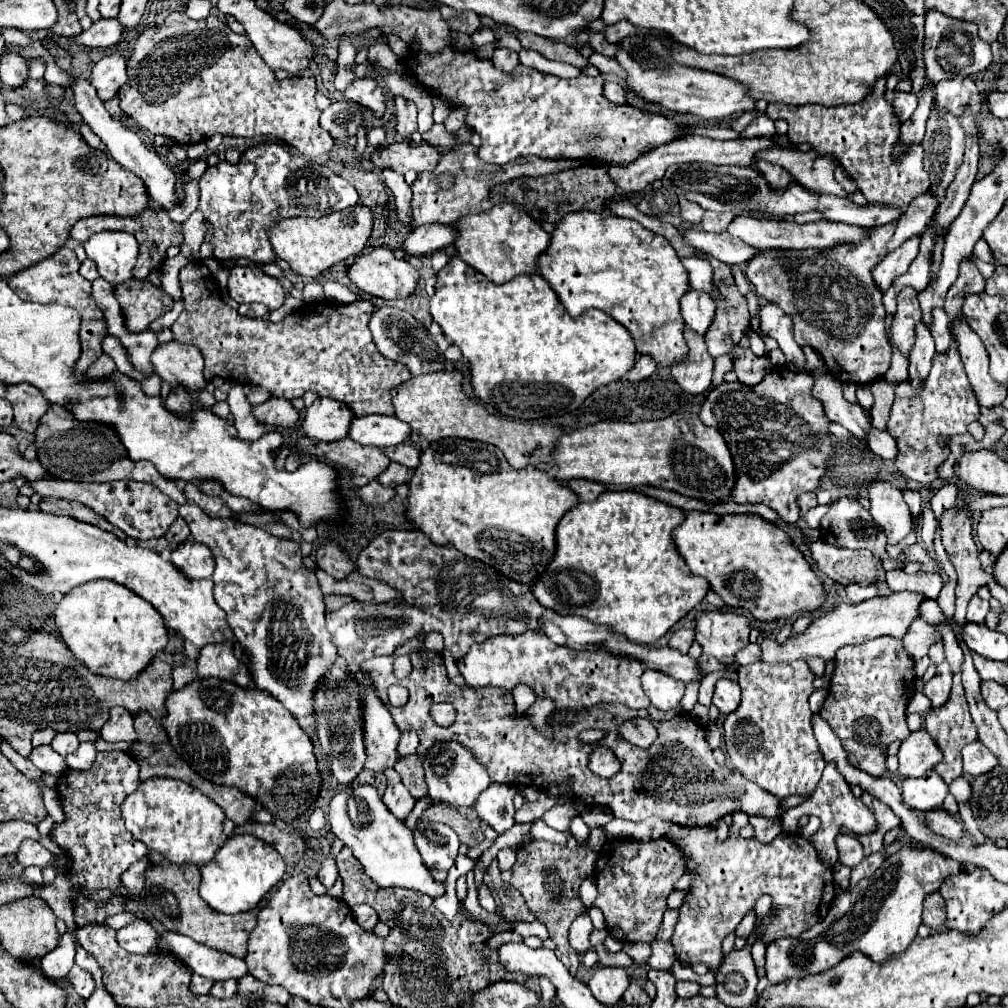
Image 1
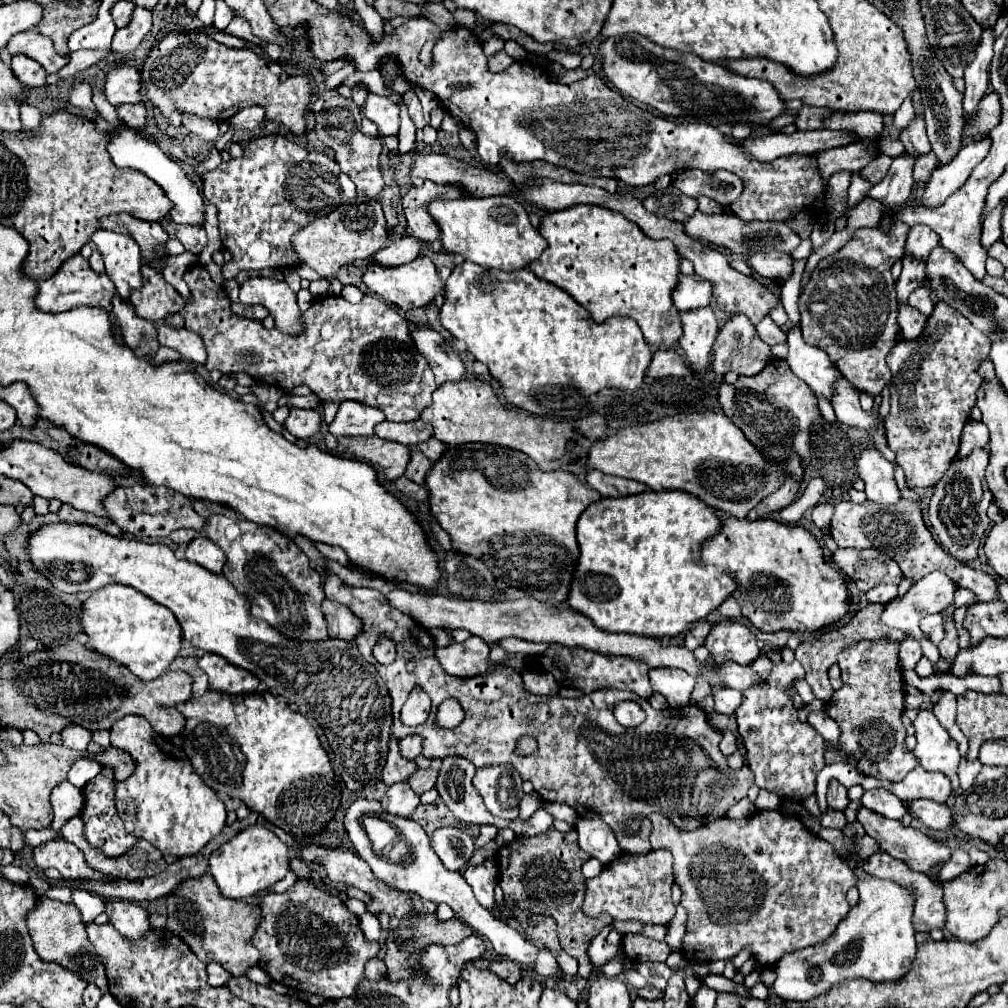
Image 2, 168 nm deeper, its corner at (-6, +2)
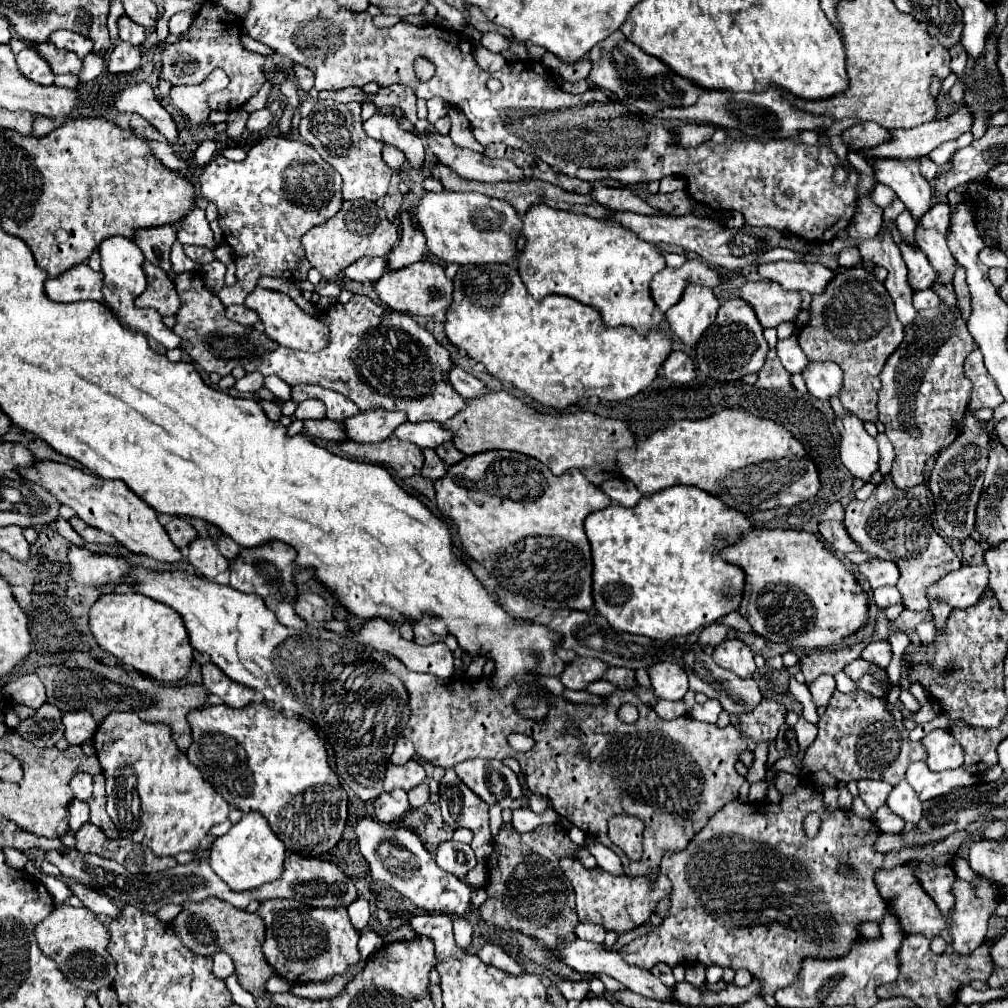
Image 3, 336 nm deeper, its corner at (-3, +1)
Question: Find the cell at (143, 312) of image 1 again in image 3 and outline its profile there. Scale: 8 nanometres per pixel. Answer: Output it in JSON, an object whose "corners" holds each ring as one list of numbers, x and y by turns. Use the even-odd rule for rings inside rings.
{"corners":[[145,261,143,271,147,277,147,289,135,299,137,307,151,307,159,311,163,317,165,315,175,315,181,307,179,295,175,291,175,283,169,279,169,275,155,267,153,263]]}

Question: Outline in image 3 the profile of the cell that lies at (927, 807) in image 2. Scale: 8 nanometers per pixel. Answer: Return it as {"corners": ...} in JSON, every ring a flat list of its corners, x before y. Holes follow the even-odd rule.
{"corners":[[905,779,893,787,891,795,887,797,887,807,911,825,917,825,921,819,921,801]]}

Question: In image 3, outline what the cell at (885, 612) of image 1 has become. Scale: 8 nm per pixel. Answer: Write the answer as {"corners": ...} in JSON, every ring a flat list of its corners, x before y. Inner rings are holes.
{"corners":[[963,565,929,587,929,601,941,599,955,609,967,609,987,591,987,581,989,569,985,565]]}

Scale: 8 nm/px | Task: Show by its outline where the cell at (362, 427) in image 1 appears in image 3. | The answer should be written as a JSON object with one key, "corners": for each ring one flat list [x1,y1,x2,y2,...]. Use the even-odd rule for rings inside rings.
{"corners":[[429,421,429,423,403,423,395,429,393,433,397,439,411,441,419,445,421,449,425,447,437,447,441,443,453,441,453,433,449,429,443,429,439,423]]}

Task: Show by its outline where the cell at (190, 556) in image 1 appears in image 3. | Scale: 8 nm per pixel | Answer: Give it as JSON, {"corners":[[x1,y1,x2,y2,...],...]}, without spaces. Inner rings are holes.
{"corners":[[197,537,187,549,187,561,205,577,215,579,219,573,229,569,229,561,219,553,213,539]]}

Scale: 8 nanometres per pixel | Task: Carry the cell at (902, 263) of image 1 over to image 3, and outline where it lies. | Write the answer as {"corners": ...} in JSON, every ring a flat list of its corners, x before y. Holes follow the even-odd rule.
{"corners":[[935,203,931,211,921,219,923,227,937,227,939,231,947,233,949,229,949,203]]}

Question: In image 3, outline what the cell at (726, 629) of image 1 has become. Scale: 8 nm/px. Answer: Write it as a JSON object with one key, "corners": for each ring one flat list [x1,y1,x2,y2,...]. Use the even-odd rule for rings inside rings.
{"corners":[[727,639,715,647,713,659,719,667,733,671,737,677,753,677,755,663,753,651,739,639]]}

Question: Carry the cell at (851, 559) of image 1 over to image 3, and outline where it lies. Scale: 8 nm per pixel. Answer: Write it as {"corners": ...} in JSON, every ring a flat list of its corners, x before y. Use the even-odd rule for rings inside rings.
{"corners":[[883,559,863,563,859,565,859,571,867,577,871,589,885,587,885,585,897,585,900,577,899,567,893,561,883,561]]}

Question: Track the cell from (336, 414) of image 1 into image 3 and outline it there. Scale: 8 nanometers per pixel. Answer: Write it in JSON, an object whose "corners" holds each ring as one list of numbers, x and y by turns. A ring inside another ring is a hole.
{"corners":[[363,411,355,417,347,417,345,429,349,439,361,441,361,443,379,443,393,435,393,431,407,421,405,413,399,411]]}

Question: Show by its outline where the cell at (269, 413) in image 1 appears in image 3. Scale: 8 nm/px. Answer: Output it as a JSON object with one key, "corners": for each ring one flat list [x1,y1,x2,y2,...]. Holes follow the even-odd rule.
{"corners":[[305,421,305,431,311,437,319,437,319,439,327,439,327,441,345,441,347,433,345,433,345,425,337,423,337,421]]}

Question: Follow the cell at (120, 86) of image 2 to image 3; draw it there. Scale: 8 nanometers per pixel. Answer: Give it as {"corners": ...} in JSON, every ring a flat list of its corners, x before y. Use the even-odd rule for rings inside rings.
{"corners":[[135,83,115,97,115,107,121,113,139,113,155,129,159,129,169,143,179,143,179,129,173,115,157,101,149,83]]}

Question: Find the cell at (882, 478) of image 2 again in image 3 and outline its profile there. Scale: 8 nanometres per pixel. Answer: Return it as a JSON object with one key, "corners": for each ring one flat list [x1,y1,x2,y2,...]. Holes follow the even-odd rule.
{"corners":[[835,415,835,427,841,435,841,461,853,473,853,477,861,477,863,481,871,481,871,473,879,469,879,451,877,441,865,431,863,421,855,415]]}

